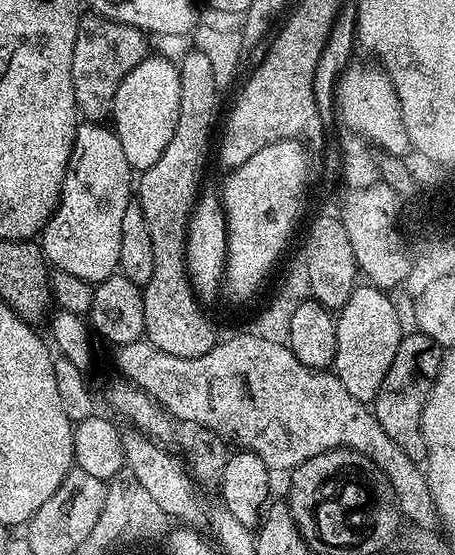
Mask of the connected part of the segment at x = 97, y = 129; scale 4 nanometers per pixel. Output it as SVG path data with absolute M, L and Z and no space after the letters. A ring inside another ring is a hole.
M98 122L79 123L66 167L66 177L62 183L62 197L50 215L50 221L40 233L42 253L58 272L76 274L76 278L84 278L95 286L118 272L120 226L124 219L124 210L128 210L132 202L132 169L128 158L124 158L124 146L120 146L120 138L116 133L109 127L102 127L106 126Z

